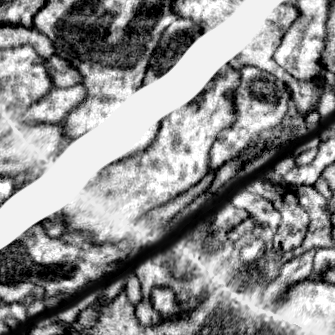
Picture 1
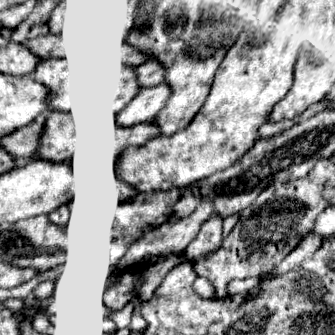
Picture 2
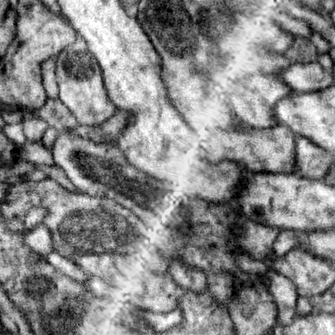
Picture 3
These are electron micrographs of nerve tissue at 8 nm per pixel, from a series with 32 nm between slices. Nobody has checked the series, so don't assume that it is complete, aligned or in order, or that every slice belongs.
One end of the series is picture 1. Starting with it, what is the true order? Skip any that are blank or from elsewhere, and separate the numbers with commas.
1, 2, 3

